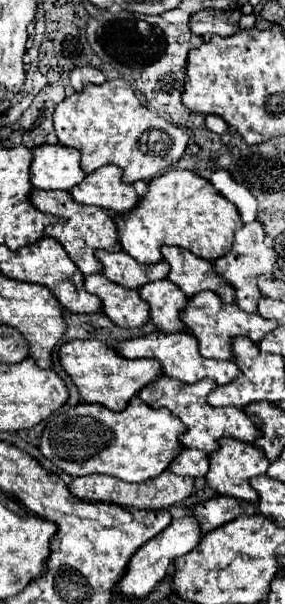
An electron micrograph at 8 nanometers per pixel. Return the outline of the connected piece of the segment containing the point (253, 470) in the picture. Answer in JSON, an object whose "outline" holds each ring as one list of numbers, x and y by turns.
{"outline":[[223,438,221,440,221,448,215,450,209,456,209,474,205,478,207,478,207,484,217,494,231,496,231,498,237,498,237,500,245,500,245,502,257,502,257,492,249,484,249,480,253,476,265,474,267,468,269,468,269,460,261,452,261,448,257,448,255,444,249,444,249,442,241,442,241,440,233,440,233,438]]}

